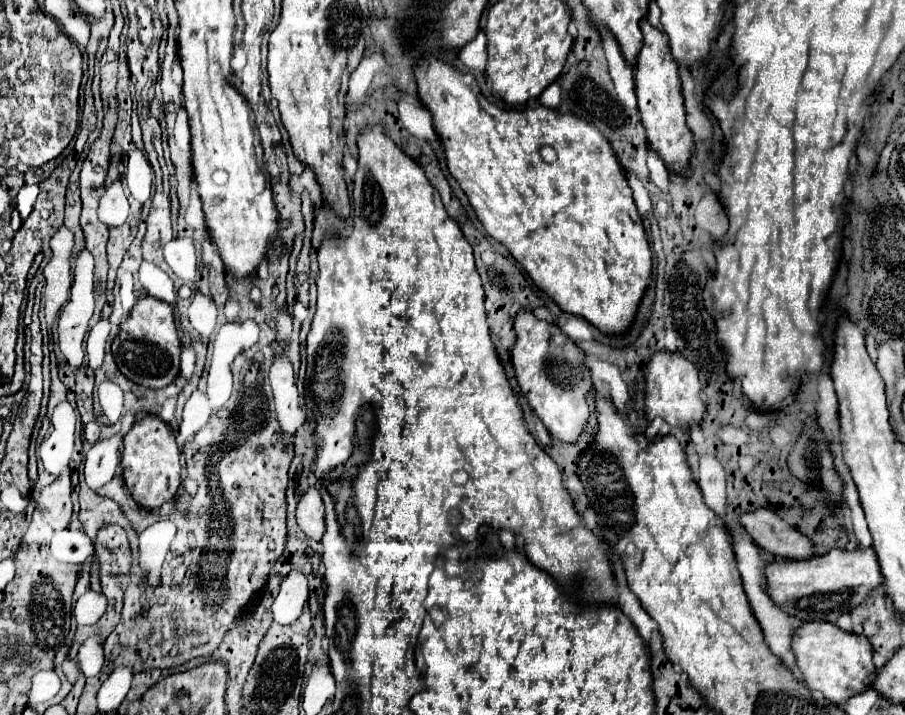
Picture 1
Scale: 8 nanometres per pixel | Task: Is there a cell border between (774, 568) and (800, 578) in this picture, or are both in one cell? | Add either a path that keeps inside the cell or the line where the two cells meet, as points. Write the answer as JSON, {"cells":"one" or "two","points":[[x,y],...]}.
{"cells":"one","points":[[784,579]]}

